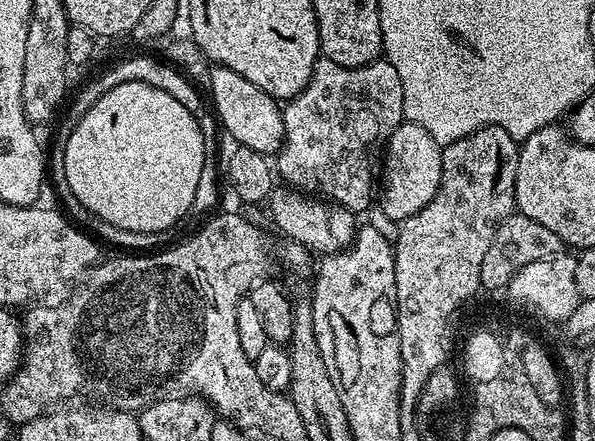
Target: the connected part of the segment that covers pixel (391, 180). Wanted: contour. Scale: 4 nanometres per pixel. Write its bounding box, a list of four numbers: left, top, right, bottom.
[380,121,443,223]

